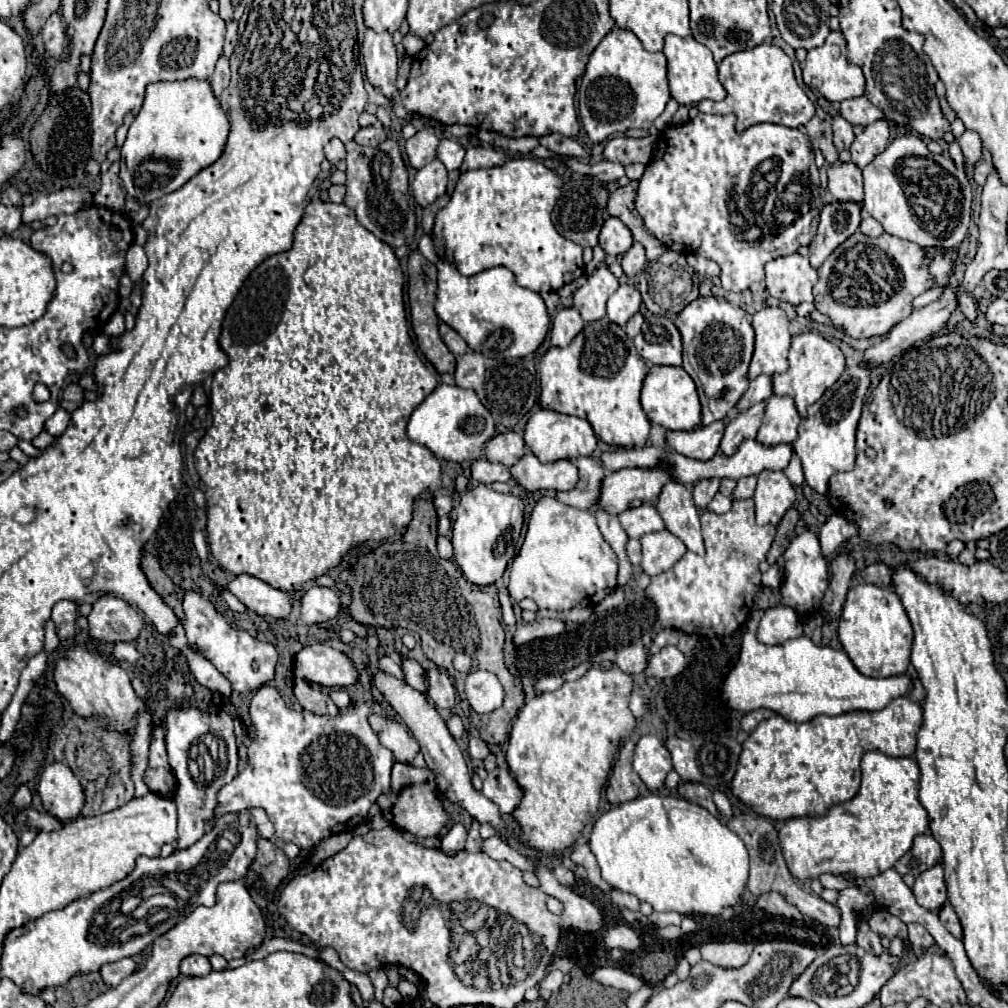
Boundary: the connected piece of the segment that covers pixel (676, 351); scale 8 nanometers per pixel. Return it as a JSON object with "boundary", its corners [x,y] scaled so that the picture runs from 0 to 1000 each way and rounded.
{"boundary":[[[641,313],[637,328],[629,336],[635,356],[649,362],[677,362],[677,336],[667,316]]]}

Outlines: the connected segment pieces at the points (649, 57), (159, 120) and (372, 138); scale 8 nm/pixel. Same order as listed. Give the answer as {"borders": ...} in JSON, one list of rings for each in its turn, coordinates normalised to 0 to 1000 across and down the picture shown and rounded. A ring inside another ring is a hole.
{"borders":[[[[609,27],[587,51],[573,88],[573,112],[577,126],[581,128],[587,142],[601,142],[607,134],[619,132],[623,128],[645,128],[649,118],[659,110],[665,98],[663,78],[661,78],[661,57],[659,53],[645,53],[635,45],[635,39],[627,31]]],[[[185,78],[147,84],[143,104],[129,124],[121,146],[121,182],[125,191],[139,203],[149,203],[153,197],[179,188],[220,154],[226,128],[226,116],[220,112],[206,80]]],[[[369,124],[369,126],[359,126],[359,128],[353,132],[353,136],[351,136],[351,140],[353,140],[355,144],[367,144],[367,146],[377,144],[381,138],[383,138],[383,130],[381,130],[379,126],[373,126],[373,124]]]]}

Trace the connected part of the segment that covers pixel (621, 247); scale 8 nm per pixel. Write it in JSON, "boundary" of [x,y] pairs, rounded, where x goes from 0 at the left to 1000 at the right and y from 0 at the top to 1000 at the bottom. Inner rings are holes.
{"boundary":[[[603,215],[597,223],[595,229],[595,245],[607,253],[613,255],[617,251],[621,251],[627,245],[627,231],[625,227],[613,217],[613,215]]]}

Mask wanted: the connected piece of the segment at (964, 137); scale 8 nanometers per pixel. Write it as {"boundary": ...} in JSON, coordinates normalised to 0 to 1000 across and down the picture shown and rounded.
{"boundary":[[[956,130],[952,136],[950,136],[950,142],[954,146],[954,152],[956,152],[956,158],[958,162],[970,162],[974,158],[974,140],[970,136],[970,132],[966,130]]]}

